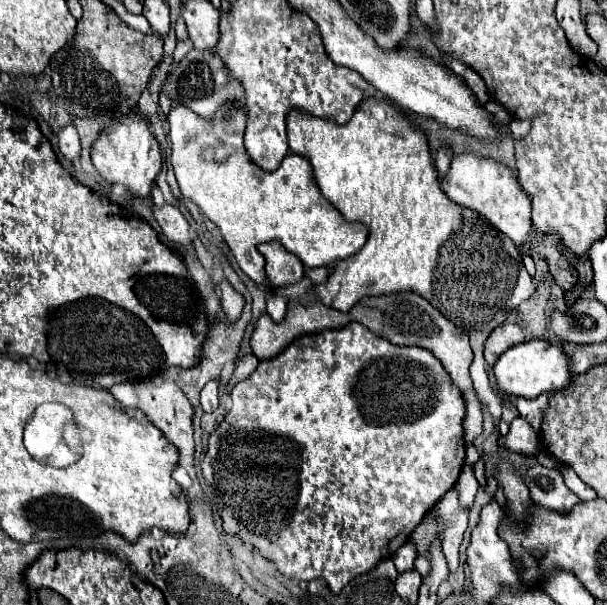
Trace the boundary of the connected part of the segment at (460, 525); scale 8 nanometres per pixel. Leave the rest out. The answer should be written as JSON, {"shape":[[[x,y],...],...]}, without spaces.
{"shape":[[[452,487],[436,505],[434,505],[436,513],[438,513],[438,521],[442,523],[442,531],[440,531],[440,541],[442,541],[442,551],[444,557],[448,561],[448,569],[450,573],[458,571],[458,549],[462,543],[462,535],[468,527],[468,511],[460,505],[458,501],[458,491],[456,487]]]}

